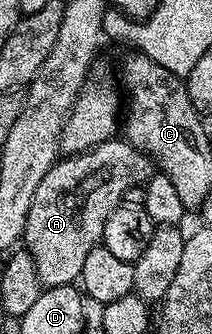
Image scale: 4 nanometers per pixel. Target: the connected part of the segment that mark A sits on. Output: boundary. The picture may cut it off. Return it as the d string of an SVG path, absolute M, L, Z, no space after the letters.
M110 140L54 162L35 190L23 237L42 287L71 286L80 279L87 252L101 242L107 216L122 205L128 189L149 181L149 165L149 155L124 140Z

